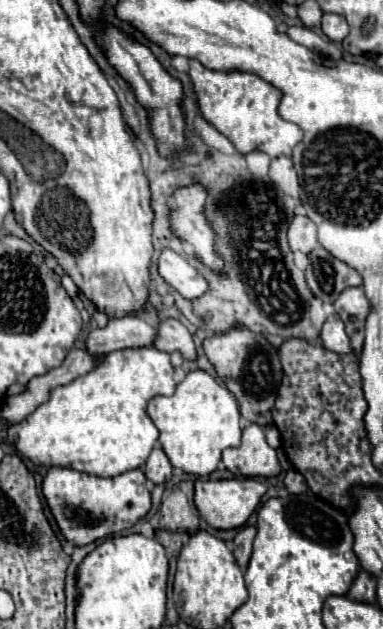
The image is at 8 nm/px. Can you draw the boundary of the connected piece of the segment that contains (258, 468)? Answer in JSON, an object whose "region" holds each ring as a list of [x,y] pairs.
{"region":[[[248,425],[242,431],[242,445],[224,449],[222,461],[236,477],[274,477],[280,473],[276,451],[266,443],[264,429]]]}

